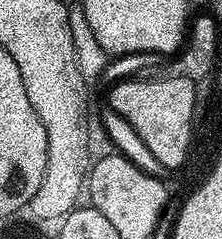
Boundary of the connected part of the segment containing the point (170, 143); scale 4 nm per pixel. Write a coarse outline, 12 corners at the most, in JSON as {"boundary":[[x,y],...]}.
{"boundary":[[113,82],[109,108],[167,171],[186,161],[194,84]]}

